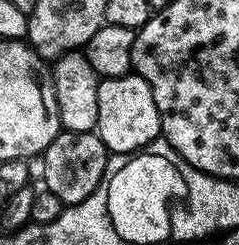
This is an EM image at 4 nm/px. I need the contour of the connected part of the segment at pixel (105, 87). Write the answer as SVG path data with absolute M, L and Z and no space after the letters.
M136 72L114 78L101 78L99 84L99 120L96 134L101 137L110 155L128 156L158 141L161 134L161 113L155 104L151 84Z

